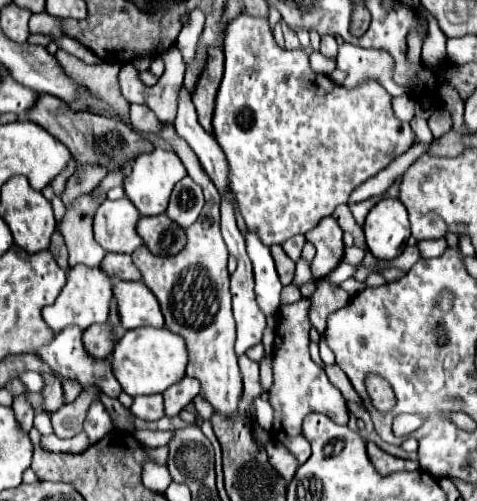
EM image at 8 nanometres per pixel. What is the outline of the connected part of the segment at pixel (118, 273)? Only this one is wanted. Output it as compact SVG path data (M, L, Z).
M106 254L100 264L100 270L116 280L140 280L140 272L136 270L128 254Z

